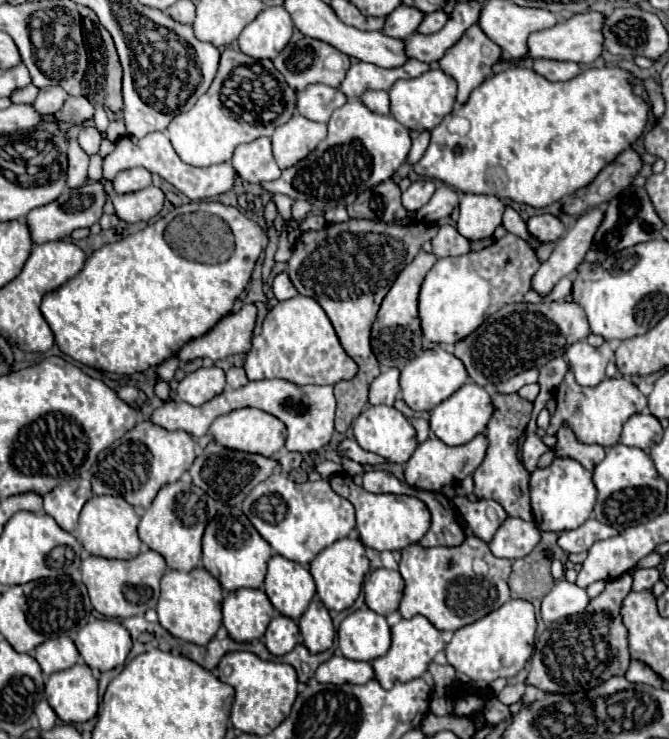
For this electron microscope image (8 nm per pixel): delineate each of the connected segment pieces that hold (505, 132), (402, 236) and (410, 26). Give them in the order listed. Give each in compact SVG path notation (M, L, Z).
M510 67L488 77L470 93L464 105L456 107L456 115L470 121L466 135L448 133L446 123L430 131L430 145L414 171L420 177L436 179L462 193L484 193L500 199L512 199L542 209L574 191L590 185L594 177L630 147L644 131L648 121L648 103L632 93L632 73L620 67L586 69L578 77L564 83L550 83L528 67Z
M348 219L344 223L328 225L328 229L304 233L296 243L288 261L288 277L300 295L312 297L326 311L344 351L356 361L358 373L352 381L340 381L334 385L338 401L336 431L346 433L350 423L360 415L368 403L368 389L374 377L380 375L378 361L370 347L370 327L376 319L378 307L398 273L412 263L420 245L432 239L438 231L438 223L414 223L400 227L396 223Z
M400 5L398 9L394 9L384 23L382 33L386 33L388 37L398 37L398 39L406 39L410 37L410 33L414 33L422 21L424 13L420 13L414 7L408 5Z

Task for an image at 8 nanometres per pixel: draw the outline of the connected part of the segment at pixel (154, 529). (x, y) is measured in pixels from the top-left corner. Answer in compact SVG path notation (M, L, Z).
M176 481L164 485L152 505L140 519L140 539L156 553L160 553L170 569L190 571L202 565L202 535L208 523L208 495L192 483Z

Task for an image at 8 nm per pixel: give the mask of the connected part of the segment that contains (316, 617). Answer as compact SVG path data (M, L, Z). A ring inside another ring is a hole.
M318 597L310 603L306 613L298 621L300 633L304 637L304 645L310 653L322 653L332 647L334 641L334 627L328 615L328 609L322 605Z

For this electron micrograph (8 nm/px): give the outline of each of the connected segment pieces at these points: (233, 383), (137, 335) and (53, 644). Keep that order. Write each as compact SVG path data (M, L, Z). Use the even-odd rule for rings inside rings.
M232 367L226 371L226 381L228 381L228 387L232 387L232 389L238 389L248 383L244 369L238 369L238 367Z
M202 201L178 207L166 217L148 225L146 229L94 251L76 277L72 277L60 289L44 295L46 323L50 325L60 351L74 361L118 375L144 373L146 369L158 367L162 361L174 357L184 343L202 337L232 311L234 301L248 285L256 259L266 249L266 245L266 229L262 229L254 219L246 217L234 207L226 207L216 201ZM186 211L208 211L212 215L218 215L230 227L234 235L234 255L228 261L218 265L202 265L196 261L182 259L168 247L168 243L164 241L164 229L172 221L172 217Z
M58 637L44 641L34 651L34 659L40 663L46 675L72 667L78 661L78 649L70 637Z

